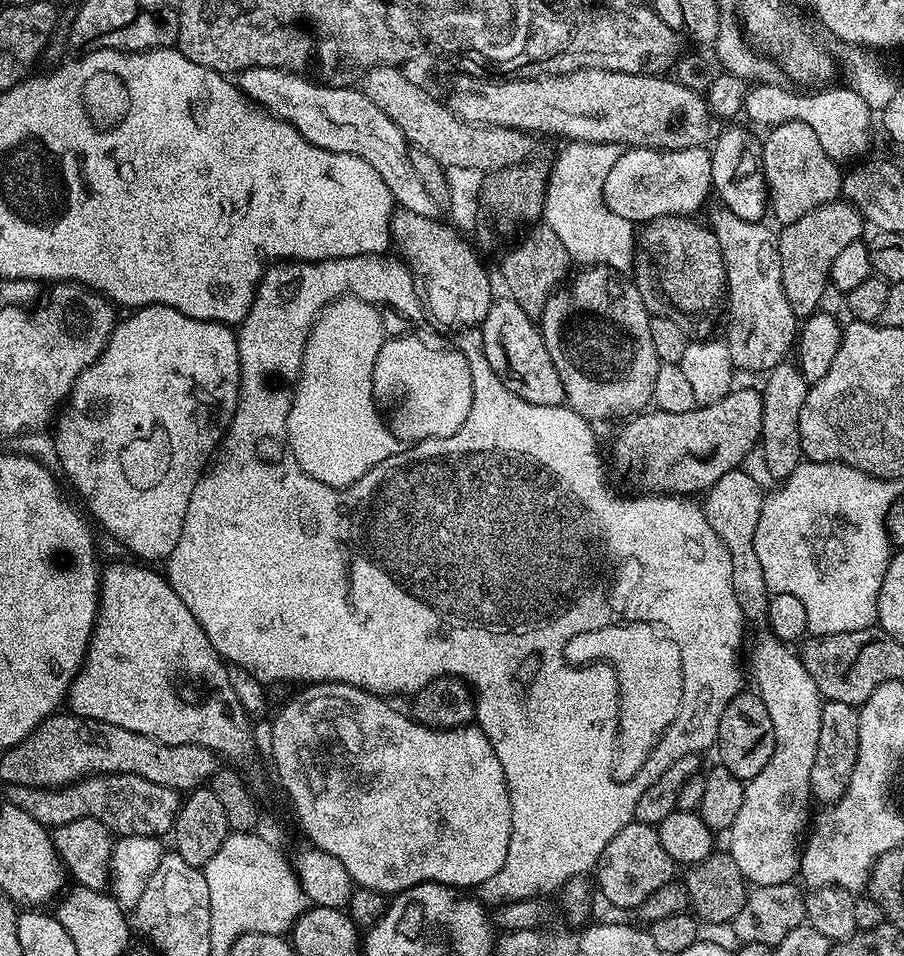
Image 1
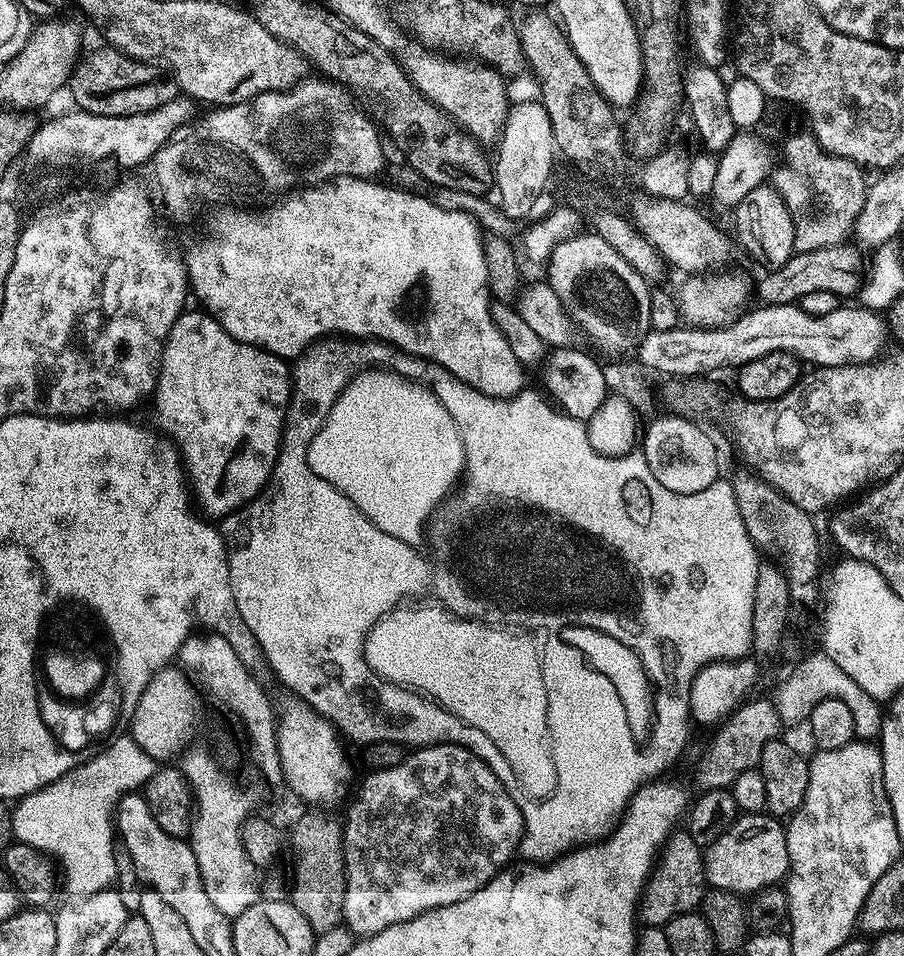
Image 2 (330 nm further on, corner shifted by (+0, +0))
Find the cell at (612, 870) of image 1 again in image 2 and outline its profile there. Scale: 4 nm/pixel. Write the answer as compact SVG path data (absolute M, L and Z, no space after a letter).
M678 830L664 845L652 875L649 877L638 905L639 919L648 926L666 925L678 914L697 911L703 905L705 891L702 848L694 842L687 830Z

